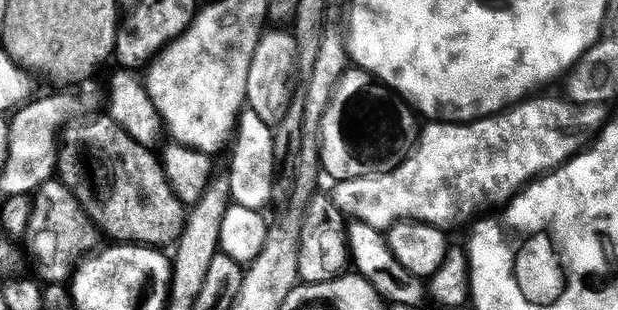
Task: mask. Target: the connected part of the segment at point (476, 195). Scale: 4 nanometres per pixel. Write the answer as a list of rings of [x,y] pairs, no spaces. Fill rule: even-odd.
[[[531,97],[526,101],[498,114],[491,115],[488,119],[477,119],[474,123],[440,123],[431,121],[422,128],[419,141],[415,145],[409,158],[395,171],[390,171],[384,175],[374,175],[368,179],[349,179],[338,184],[339,199],[337,198],[337,206],[344,216],[350,217],[352,220],[364,223],[369,227],[375,227],[376,230],[386,232],[400,221],[410,221],[413,223],[427,223],[430,227],[438,227],[440,229],[452,229],[451,227],[459,227],[462,223],[470,224],[472,221],[478,220],[480,217],[486,216],[494,207],[502,208],[511,202],[524,187],[528,186],[532,181],[538,180],[540,177],[560,168],[570,159],[574,159],[588,146],[589,138],[583,132],[583,115],[578,106],[570,101],[562,101],[558,103],[555,99],[535,99],[539,97]]]

